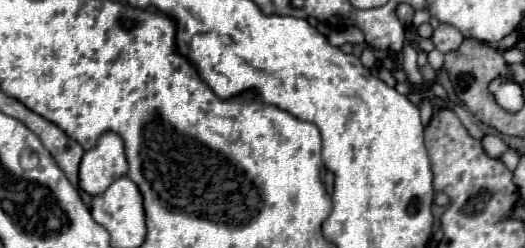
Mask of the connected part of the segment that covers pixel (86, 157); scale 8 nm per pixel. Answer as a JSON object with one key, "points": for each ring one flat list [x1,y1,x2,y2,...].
{"points":[[105,132,97,144,87,150,81,158,79,164,79,188,87,194,101,194,103,190,107,190,107,186,111,186,111,182,115,182,115,178,121,178,127,174,127,160,125,160,125,150,123,150,123,140,119,134,115,132]]}

